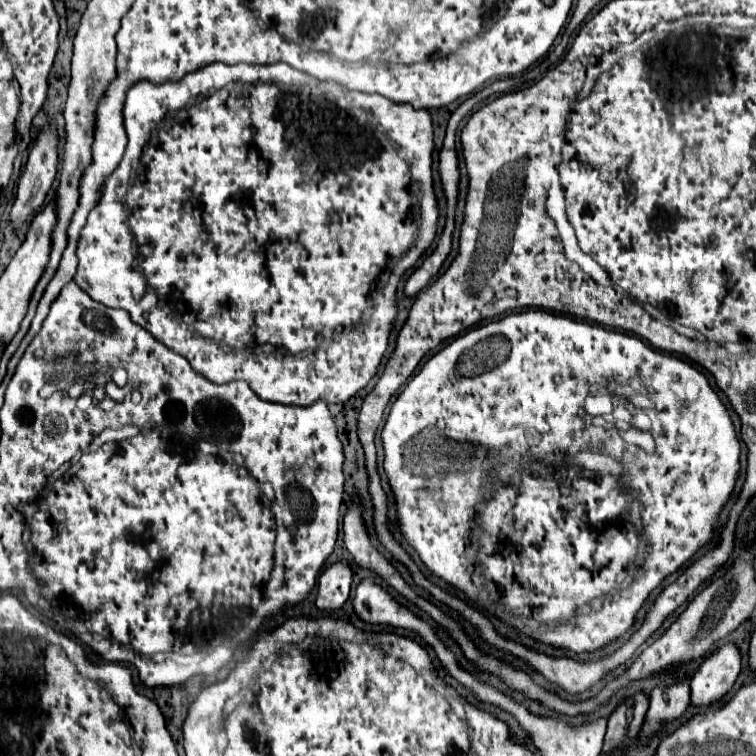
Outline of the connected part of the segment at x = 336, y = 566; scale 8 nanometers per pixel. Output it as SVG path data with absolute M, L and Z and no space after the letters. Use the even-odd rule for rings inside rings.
M338 559L328 565L318 579L318 595L316 605L324 611L336 611L348 599L352 585L352 569L346 559Z

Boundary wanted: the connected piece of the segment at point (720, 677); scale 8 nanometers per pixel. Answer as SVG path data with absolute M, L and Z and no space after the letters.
M724 643L704 657L690 681L692 705L710 705L722 699L734 685L742 667L742 651L736 643Z

